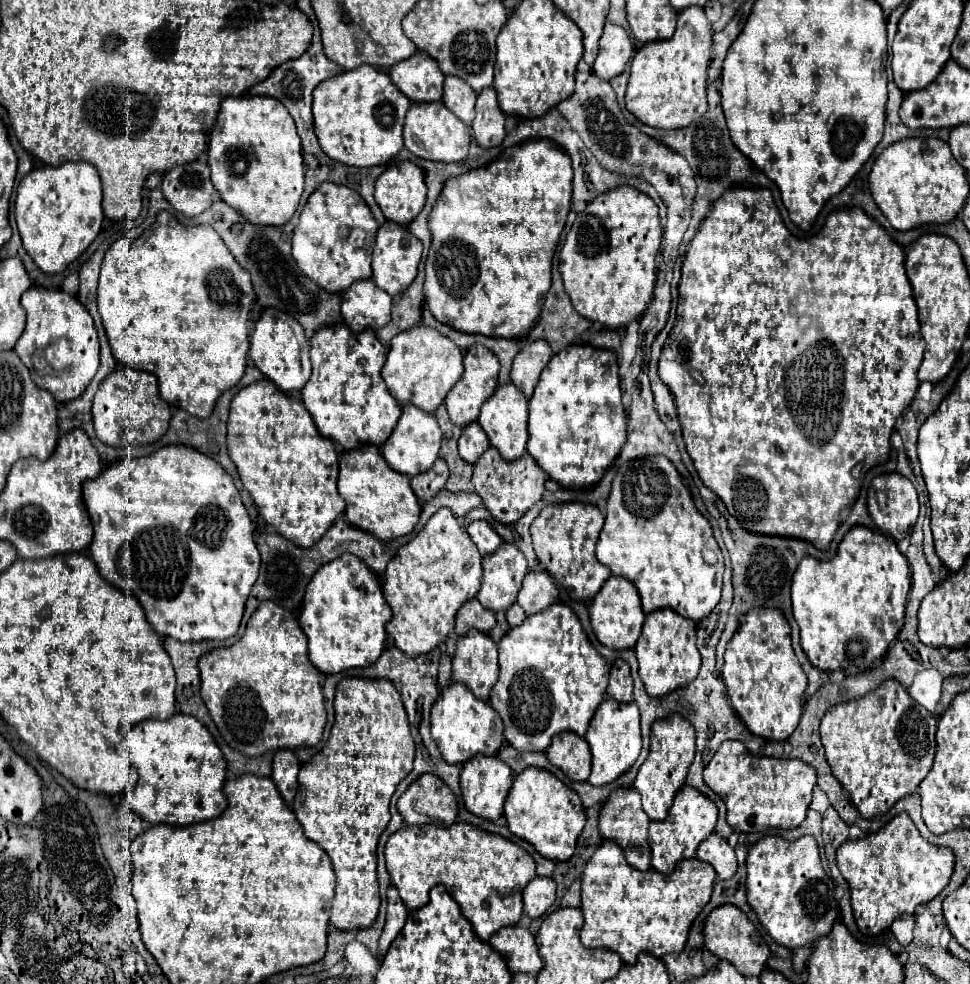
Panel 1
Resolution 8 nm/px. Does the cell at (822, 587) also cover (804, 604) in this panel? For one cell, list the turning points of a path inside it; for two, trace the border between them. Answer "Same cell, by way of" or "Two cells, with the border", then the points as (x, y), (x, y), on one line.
Same cell, by way of (814, 597)

